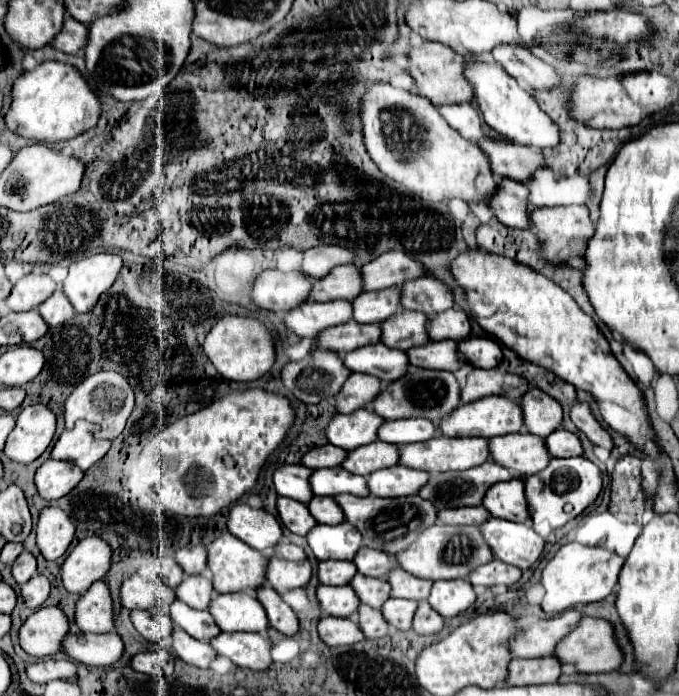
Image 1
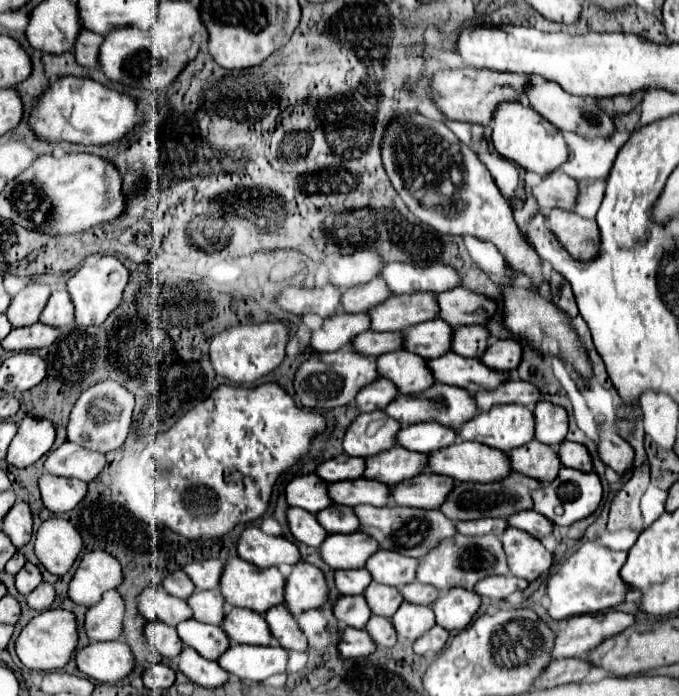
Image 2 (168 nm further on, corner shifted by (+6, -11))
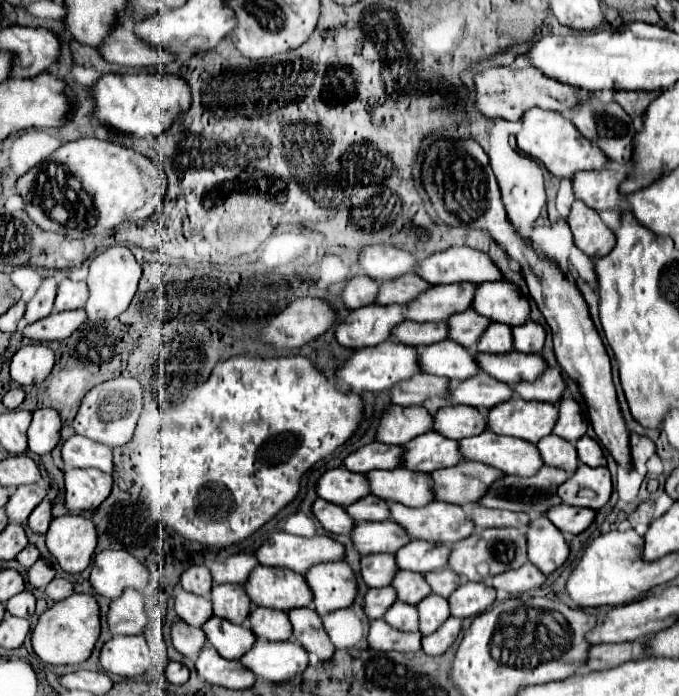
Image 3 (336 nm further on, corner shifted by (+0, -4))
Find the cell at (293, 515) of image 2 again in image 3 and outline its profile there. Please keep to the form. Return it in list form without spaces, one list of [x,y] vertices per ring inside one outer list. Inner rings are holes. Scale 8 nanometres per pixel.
[[[317,499],[313,503],[311,511],[313,511],[315,519],[321,523],[321,527],[333,535],[347,535],[349,529],[353,529],[353,525],[355,525],[343,507],[333,505],[325,499]]]

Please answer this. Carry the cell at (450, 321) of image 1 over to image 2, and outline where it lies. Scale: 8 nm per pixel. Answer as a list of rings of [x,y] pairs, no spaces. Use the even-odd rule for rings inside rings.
[[[459,326],[453,332],[451,350],[461,356],[479,358],[487,350],[491,332],[485,326]]]

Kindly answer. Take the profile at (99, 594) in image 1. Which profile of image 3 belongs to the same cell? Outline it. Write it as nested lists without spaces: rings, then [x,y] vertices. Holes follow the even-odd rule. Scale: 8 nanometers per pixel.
[[[125,589],[111,601],[107,611],[107,625],[111,635],[141,635],[147,617],[143,611],[143,599],[135,589]]]

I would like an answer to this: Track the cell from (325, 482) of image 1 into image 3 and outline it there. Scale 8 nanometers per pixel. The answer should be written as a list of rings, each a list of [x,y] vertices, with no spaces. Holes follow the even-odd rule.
[[[387,469],[387,471],[369,471],[365,475],[371,495],[385,501],[397,501],[409,507],[421,507],[429,503],[429,475],[413,473],[409,469]]]

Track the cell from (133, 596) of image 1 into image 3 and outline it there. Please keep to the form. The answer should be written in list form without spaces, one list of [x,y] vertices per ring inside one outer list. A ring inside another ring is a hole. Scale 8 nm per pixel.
[[[179,587],[173,593],[173,607],[179,619],[183,619],[187,625],[193,625],[193,627],[201,627],[213,615],[213,609],[207,597],[183,591]]]

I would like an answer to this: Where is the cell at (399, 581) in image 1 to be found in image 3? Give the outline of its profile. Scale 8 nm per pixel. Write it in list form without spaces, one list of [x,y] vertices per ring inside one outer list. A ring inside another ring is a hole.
[[[441,569],[441,571],[425,573],[425,581],[429,583],[431,593],[449,597],[449,593],[453,593],[453,589],[457,589],[457,585],[461,583],[461,577],[457,577],[455,573],[449,573],[449,569]]]

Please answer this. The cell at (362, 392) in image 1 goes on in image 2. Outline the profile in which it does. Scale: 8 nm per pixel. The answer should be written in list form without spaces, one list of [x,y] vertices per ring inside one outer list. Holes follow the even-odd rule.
[[[377,380],[373,384],[369,384],[367,388],[363,388],[357,398],[355,404],[359,406],[361,412],[373,412],[373,410],[385,410],[387,404],[391,400],[395,400],[395,396],[399,394],[399,390],[395,388],[395,384],[391,384],[391,380]]]

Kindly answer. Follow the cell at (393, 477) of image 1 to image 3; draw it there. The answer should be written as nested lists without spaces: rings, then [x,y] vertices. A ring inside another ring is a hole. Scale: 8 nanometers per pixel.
[[[463,461],[447,469],[437,469],[429,473],[433,499],[453,505],[475,503],[477,497],[485,493],[485,485],[491,485],[499,475],[503,475],[499,469],[473,461]]]

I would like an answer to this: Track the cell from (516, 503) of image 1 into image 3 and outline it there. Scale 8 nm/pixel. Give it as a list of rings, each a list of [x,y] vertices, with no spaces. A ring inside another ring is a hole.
[[[561,503],[561,505],[551,507],[545,515],[559,531],[563,531],[567,535],[579,535],[591,525],[595,513],[591,509],[573,509],[573,507]]]

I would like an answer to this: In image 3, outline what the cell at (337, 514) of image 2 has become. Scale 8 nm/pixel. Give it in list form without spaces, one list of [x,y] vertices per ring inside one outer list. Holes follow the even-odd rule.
[[[363,497],[355,503],[351,503],[349,507],[345,507],[347,515],[353,521],[385,521],[389,517],[389,511],[385,509],[385,501],[379,497]]]

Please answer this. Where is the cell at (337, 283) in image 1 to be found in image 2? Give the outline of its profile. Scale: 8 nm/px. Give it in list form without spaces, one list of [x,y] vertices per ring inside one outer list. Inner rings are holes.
[[[375,278],[367,284],[353,286],[343,292],[343,310],[345,312],[367,312],[371,306],[381,304],[391,296],[391,290],[383,284],[383,280]]]

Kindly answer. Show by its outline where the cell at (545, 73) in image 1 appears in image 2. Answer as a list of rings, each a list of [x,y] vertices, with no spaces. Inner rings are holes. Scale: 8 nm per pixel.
[[[529,76],[531,84],[527,86],[527,102],[533,110],[537,110],[545,120],[549,120],[551,124],[555,124],[559,130],[563,132],[573,132],[577,136],[583,138],[611,138],[615,132],[615,122],[609,114],[605,114],[597,102],[585,104],[583,98],[573,96],[569,92],[565,92],[559,84],[543,80],[541,76]]]

